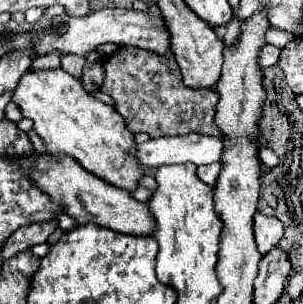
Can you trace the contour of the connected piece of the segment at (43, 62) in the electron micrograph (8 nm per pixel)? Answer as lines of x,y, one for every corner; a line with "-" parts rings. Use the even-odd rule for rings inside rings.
51,52
51,54
45,54
45,56
37,56
31,64
29,70
37,72
37,70
53,70
53,68
61,68
61,52

